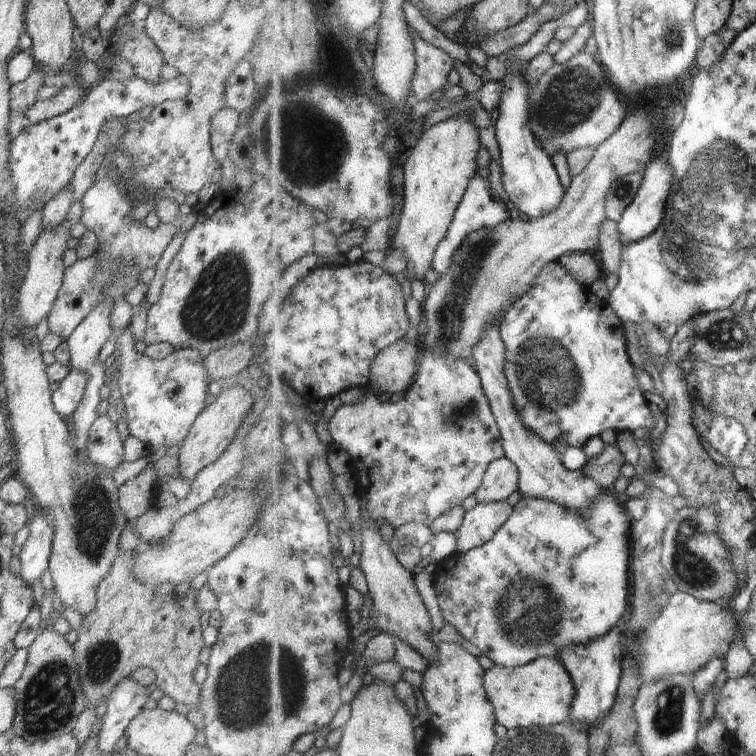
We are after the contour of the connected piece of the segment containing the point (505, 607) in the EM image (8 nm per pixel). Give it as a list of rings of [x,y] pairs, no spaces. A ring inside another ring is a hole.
[[[605,492],[592,508],[592,514],[585,514],[563,508],[556,502],[523,496],[514,507],[511,518],[488,544],[468,553],[455,552],[431,569],[446,623],[456,627],[496,665],[511,668],[523,668],[541,657],[559,657],[567,647],[590,645],[615,631],[622,616],[628,612],[630,600],[630,518],[620,510],[622,499],[612,492]],[[588,516],[596,520],[592,530],[586,526]],[[524,568],[528,568],[528,578],[534,582],[522,582]]]

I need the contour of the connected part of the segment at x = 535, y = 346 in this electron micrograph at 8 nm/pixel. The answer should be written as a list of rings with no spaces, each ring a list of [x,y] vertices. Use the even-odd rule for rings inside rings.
[[[552,261],[551,264],[548,264],[544,271],[540,272],[532,289],[508,310],[501,324],[501,332],[508,349],[507,378],[514,396],[515,408],[522,413],[527,426],[550,445],[561,446],[559,443],[565,442],[572,447],[584,449],[596,436],[601,437],[605,430],[613,430],[620,434],[629,431],[636,432],[640,428],[654,430],[658,426],[658,418],[652,409],[648,394],[643,392],[639,384],[635,366],[630,360],[630,354],[628,354],[629,344],[624,323],[608,301],[600,300],[589,288],[584,288],[576,276],[559,261]]]

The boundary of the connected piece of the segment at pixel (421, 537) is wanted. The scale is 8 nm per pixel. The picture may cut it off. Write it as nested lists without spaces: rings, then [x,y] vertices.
[[[413,521],[395,530],[390,546],[408,570],[414,570],[422,560],[422,548],[434,539],[430,524]]]

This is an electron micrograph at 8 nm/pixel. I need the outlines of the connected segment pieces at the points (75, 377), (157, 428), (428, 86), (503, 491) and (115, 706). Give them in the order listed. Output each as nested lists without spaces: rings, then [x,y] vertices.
[[[71,367],[70,373],[59,383],[59,388],[51,394],[55,412],[64,420],[69,421],[78,409],[83,398],[87,377]]]
[[[125,329],[115,340],[120,349],[118,389],[128,414],[128,431],[149,449],[181,446],[192,424],[206,407],[212,380],[208,377],[204,358],[193,349],[175,349],[164,360],[153,360],[135,350],[136,339]]]
[[[412,28],[411,33],[415,38],[418,58],[418,71],[412,98],[413,101],[427,101],[449,86],[450,72],[455,69],[454,58],[446,50],[426,42]]]
[[[505,457],[491,465],[483,486],[475,496],[478,503],[507,502],[520,488],[520,470],[512,460]]]
[[[129,677],[112,690],[107,699],[102,729],[97,736],[97,750],[101,754],[112,754],[114,746],[125,735],[131,721],[142,711],[147,700],[147,690]]]

